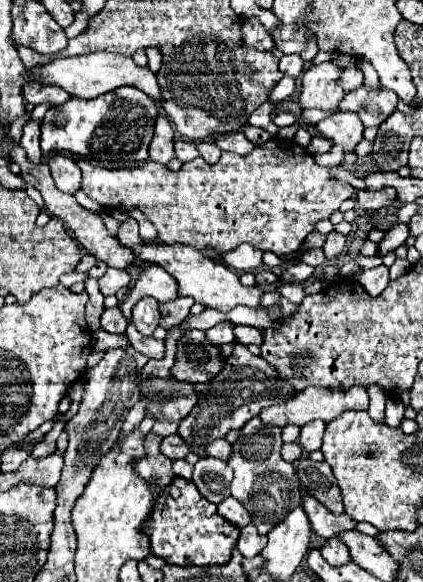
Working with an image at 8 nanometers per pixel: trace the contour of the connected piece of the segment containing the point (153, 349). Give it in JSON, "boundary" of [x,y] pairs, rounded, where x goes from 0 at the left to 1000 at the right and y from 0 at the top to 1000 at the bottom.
{"boundary":[[[312,555],[298,562],[298,579],[303,579],[307,593],[322,603],[340,607],[345,613],[355,613],[355,617],[383,617],[388,613],[388,586],[374,586],[364,579],[340,579],[336,572],[326,572],[326,565]]]}

